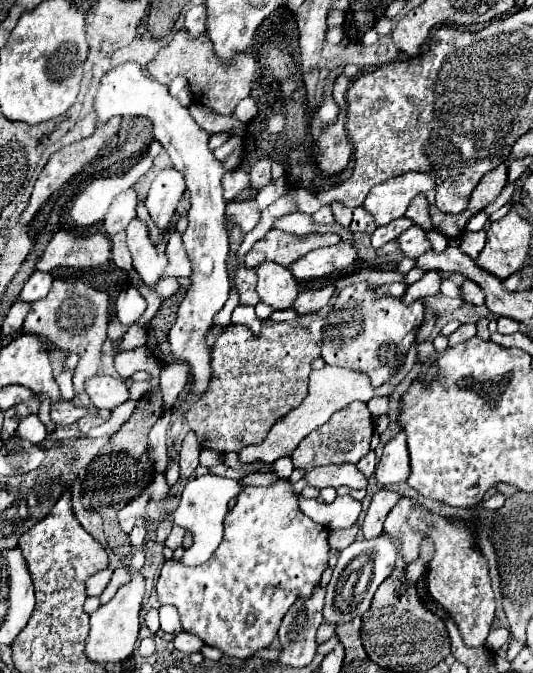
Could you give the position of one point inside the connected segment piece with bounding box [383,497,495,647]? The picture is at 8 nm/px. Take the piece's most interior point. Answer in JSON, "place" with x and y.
{"place":[458,578]}

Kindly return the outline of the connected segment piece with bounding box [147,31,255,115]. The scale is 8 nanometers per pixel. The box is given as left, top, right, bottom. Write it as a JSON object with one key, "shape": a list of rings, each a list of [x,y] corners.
{"shape":[[[177,31],[175,37],[155,55],[153,61],[147,65],[149,77],[157,79],[159,83],[169,85],[175,77],[185,77],[193,91],[193,97],[199,105],[219,113],[219,115],[233,115],[237,103],[251,93],[251,83],[255,75],[255,59],[251,53],[239,55],[233,65],[223,65],[213,53],[209,37],[203,33],[197,39],[189,39],[185,31]]]}

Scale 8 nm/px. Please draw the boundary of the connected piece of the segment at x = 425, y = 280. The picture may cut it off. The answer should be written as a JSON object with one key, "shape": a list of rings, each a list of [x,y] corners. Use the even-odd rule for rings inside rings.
{"shape":[[[425,271],[425,275],[409,285],[407,293],[401,297],[405,303],[413,303],[417,299],[425,299],[429,295],[437,295],[439,293],[439,283],[441,283],[441,275],[439,273],[433,273],[433,271]]]}

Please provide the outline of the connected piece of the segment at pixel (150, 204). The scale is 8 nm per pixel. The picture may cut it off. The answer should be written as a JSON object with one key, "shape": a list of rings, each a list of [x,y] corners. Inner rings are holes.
{"shape":[[[163,169],[151,183],[149,195],[145,199],[145,207],[157,227],[157,231],[165,231],[173,217],[175,207],[185,191],[185,177],[177,169]]]}

